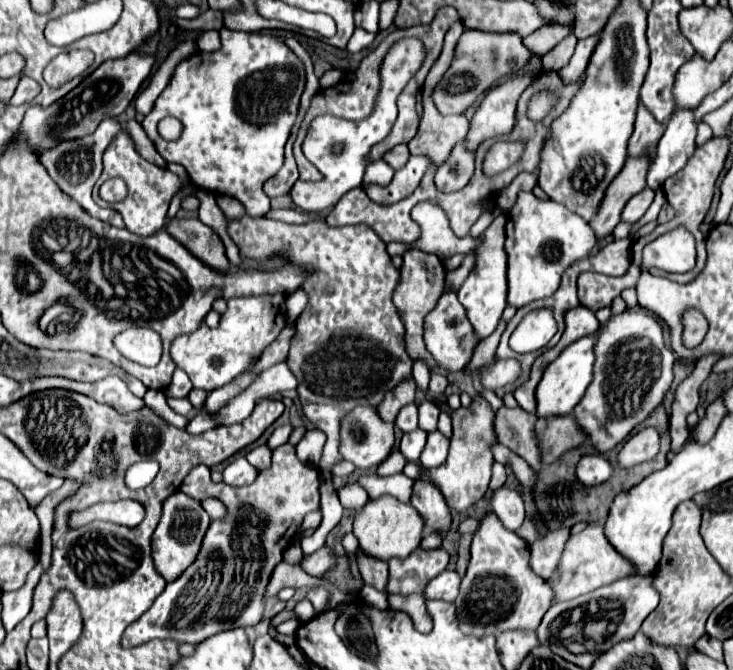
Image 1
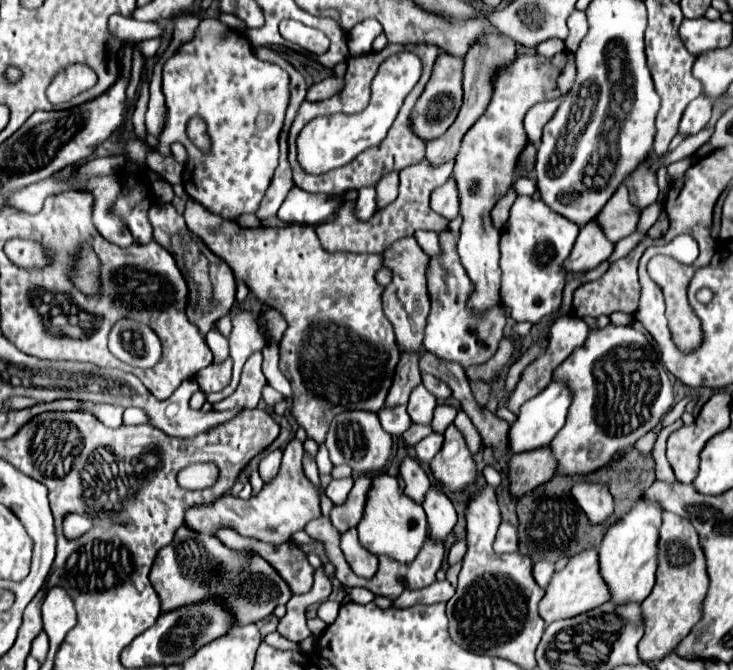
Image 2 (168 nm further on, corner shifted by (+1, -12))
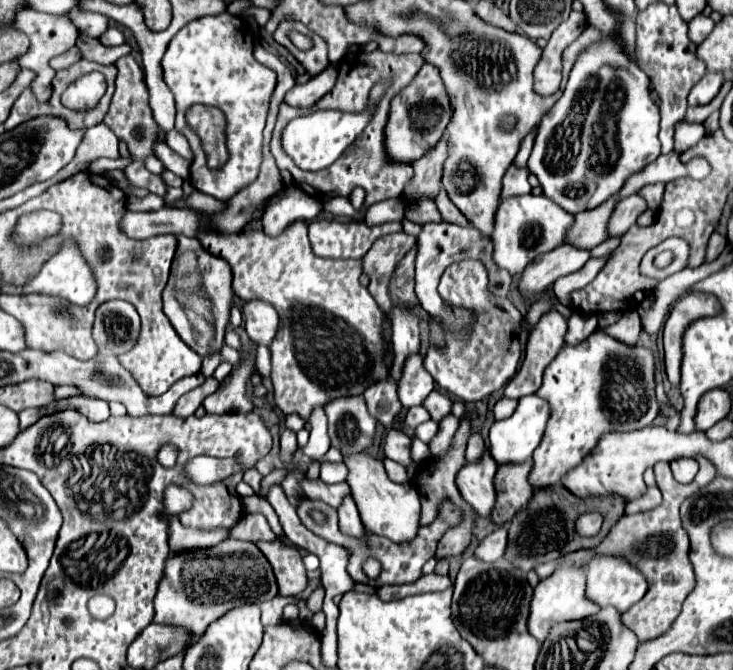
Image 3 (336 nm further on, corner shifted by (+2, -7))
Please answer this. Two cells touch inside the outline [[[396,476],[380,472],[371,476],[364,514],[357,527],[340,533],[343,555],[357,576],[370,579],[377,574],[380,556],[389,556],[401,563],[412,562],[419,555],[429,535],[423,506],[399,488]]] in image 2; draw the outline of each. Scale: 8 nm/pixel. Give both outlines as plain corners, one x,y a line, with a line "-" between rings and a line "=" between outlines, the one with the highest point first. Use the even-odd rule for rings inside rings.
380,472
371,476
371,487
367,492
364,514
357,524
361,545
369,552
389,556
401,563
412,562
419,555
429,535
427,517
423,506
399,488
396,476
=
348,528
340,533
340,547
343,555
357,576
370,579
377,574
379,558
361,545
357,528

